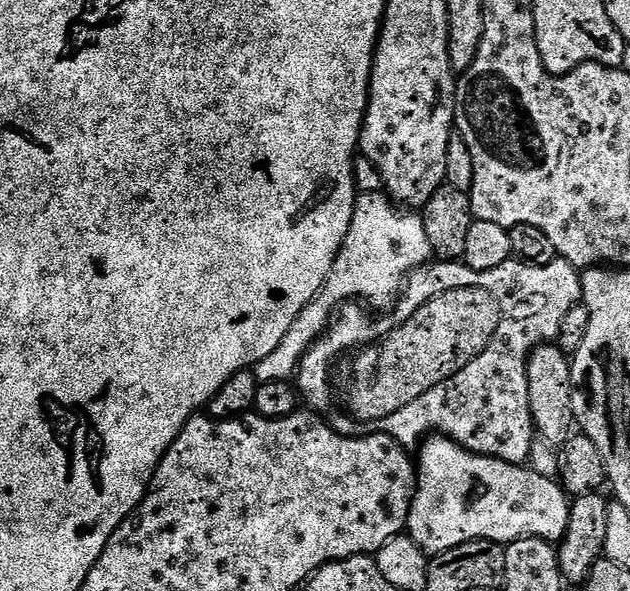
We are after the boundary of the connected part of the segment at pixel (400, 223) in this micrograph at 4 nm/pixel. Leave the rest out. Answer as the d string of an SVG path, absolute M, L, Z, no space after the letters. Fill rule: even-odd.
M382 191L358 193L350 230L332 263L332 271L324 287L314 296L312 303L300 311L296 323L288 327L288 335L280 339L280 347L253 366L252 372L258 382L291 380L298 372L302 356L326 332L339 307L357 299L371 310L389 310L397 302L406 278L415 269L427 264L431 257L428 235L424 235L424 223L417 212L399 211L395 202Z

